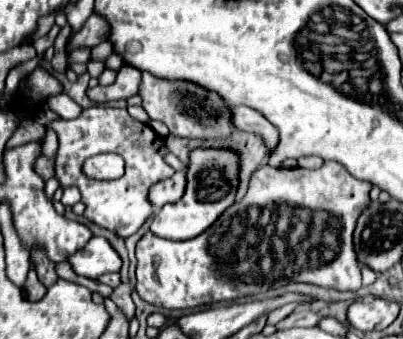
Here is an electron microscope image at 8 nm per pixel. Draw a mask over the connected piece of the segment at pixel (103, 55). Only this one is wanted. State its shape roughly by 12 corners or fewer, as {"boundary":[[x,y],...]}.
{"boundary":[[106,40],[91,50],[90,59],[103,61],[112,53]]}

